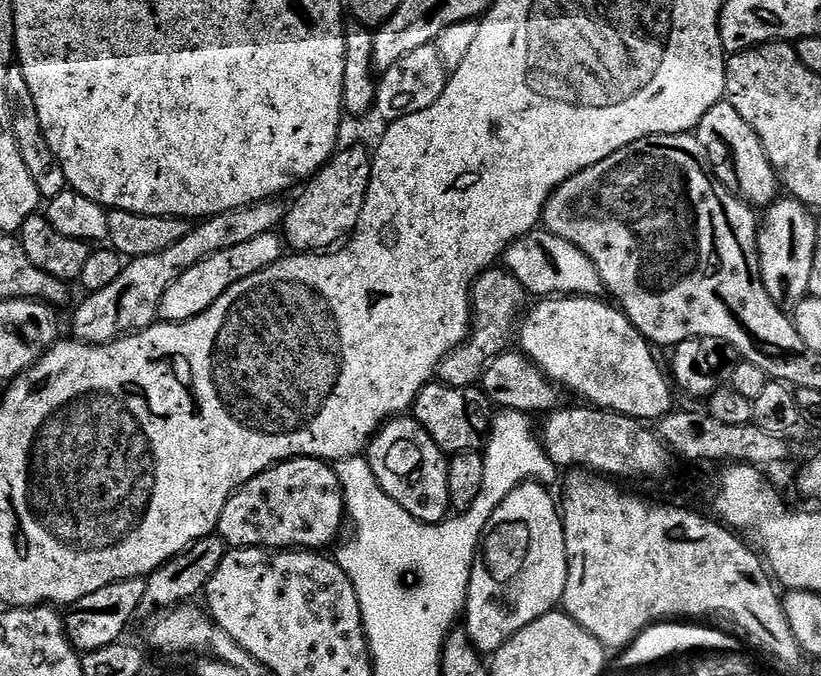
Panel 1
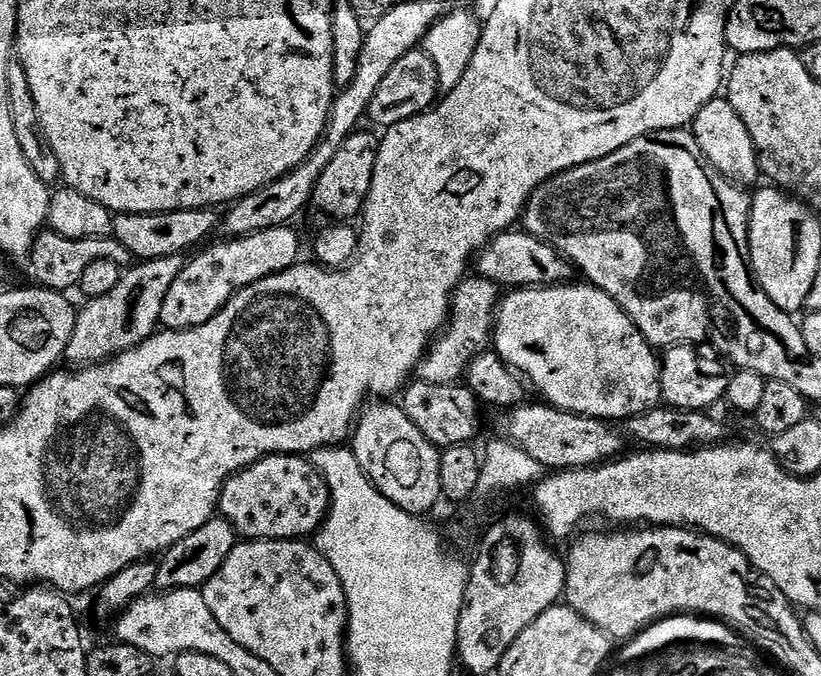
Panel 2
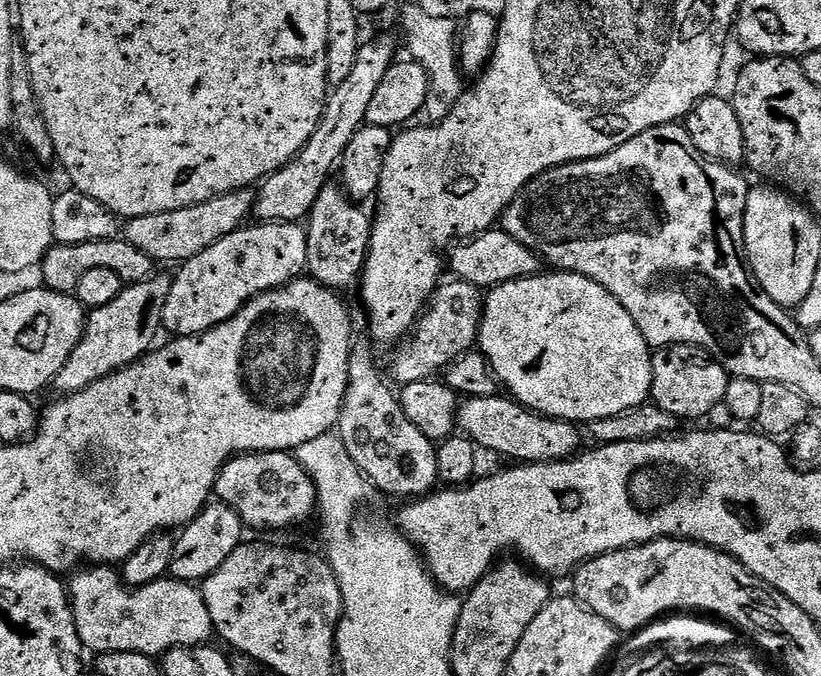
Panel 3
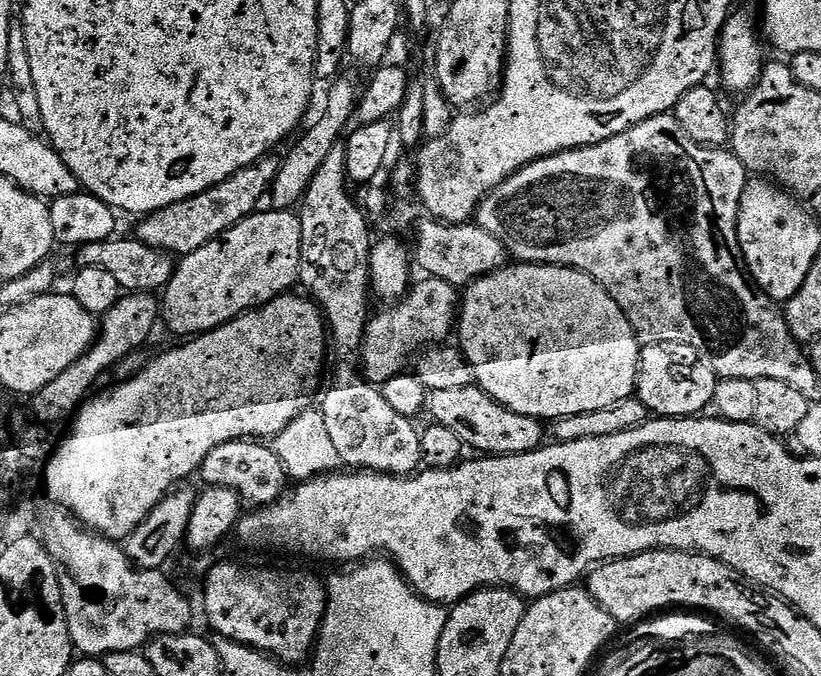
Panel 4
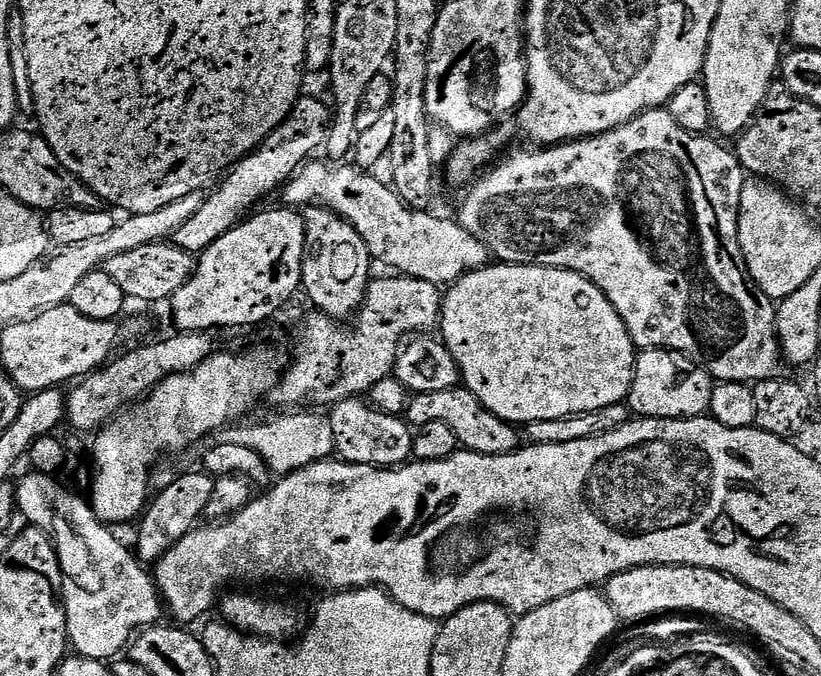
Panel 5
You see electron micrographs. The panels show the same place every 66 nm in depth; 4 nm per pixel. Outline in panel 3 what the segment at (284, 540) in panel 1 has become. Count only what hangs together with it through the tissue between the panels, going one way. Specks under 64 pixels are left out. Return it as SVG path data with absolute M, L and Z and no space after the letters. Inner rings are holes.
M286 452L237 454L216 477L214 496L240 516L243 525L264 532L267 528L292 528L308 520L318 508L316 487L295 455Z

